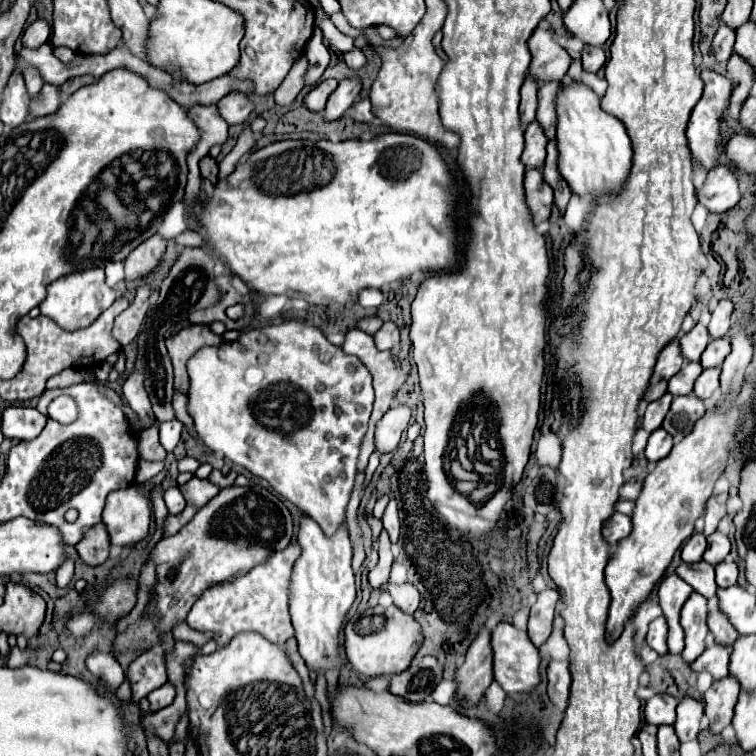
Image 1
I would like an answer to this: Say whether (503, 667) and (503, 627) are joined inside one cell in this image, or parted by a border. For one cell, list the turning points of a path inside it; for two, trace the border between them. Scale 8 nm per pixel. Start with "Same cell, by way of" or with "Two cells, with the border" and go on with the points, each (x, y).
Same cell, by way of (502, 652)

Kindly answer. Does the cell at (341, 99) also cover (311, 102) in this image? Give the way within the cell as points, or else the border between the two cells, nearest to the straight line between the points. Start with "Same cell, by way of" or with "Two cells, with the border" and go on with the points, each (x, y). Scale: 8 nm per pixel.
Two cells, with the border (322, 113), (329, 97), (338, 87), (339, 81)

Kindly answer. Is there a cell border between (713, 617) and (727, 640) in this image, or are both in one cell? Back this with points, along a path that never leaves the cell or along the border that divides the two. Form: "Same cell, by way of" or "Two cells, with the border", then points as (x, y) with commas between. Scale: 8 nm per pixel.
Same cell, by way of (716, 630)

